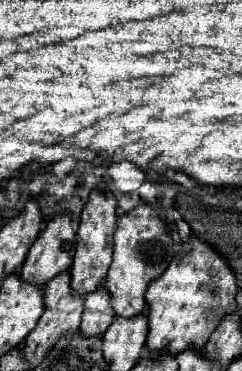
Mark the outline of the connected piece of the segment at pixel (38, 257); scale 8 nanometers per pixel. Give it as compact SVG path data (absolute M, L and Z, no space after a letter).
M54 219L54 223L46 223L46 229L38 235L30 253L20 267L20 279L44 287L50 279L64 273L72 265L72 257L76 251L76 231L72 227L72 219Z

